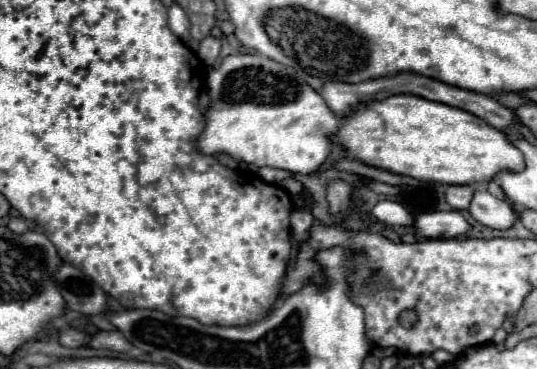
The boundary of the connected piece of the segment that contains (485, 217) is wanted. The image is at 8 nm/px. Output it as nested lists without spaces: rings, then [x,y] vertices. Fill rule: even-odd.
[[[476,192],[474,200],[470,204],[470,214],[476,222],[496,228],[496,230],[508,230],[514,226],[518,214],[516,210],[506,202],[490,192]]]

